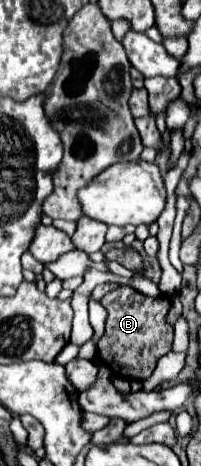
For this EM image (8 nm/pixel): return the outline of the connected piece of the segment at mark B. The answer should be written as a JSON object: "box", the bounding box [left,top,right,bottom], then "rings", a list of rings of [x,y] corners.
{"box":[98,287,174,379],"rings":[[[118,287],[102,297],[102,305],[108,311],[104,335],[98,341],[100,359],[118,375],[126,379],[148,379],[162,355],[172,349],[174,327],[166,321],[170,311],[168,297],[146,297],[130,287]]]}

